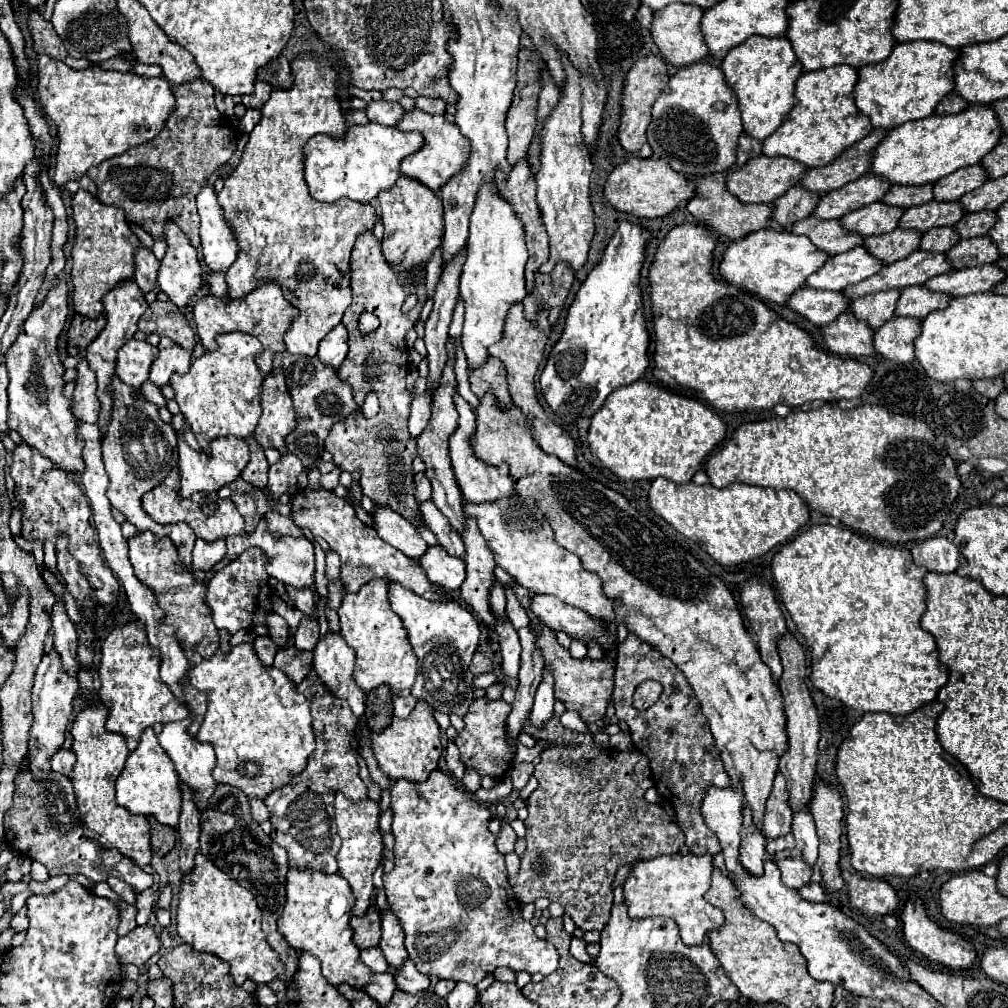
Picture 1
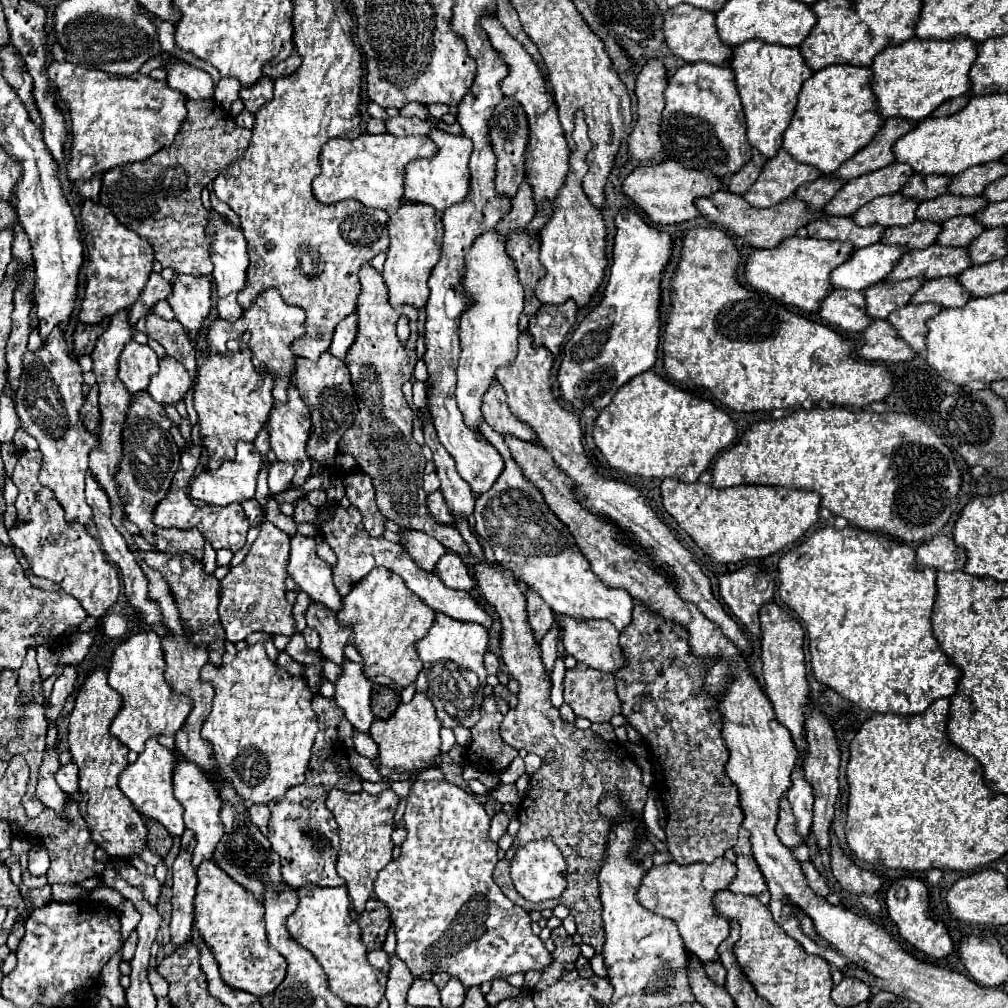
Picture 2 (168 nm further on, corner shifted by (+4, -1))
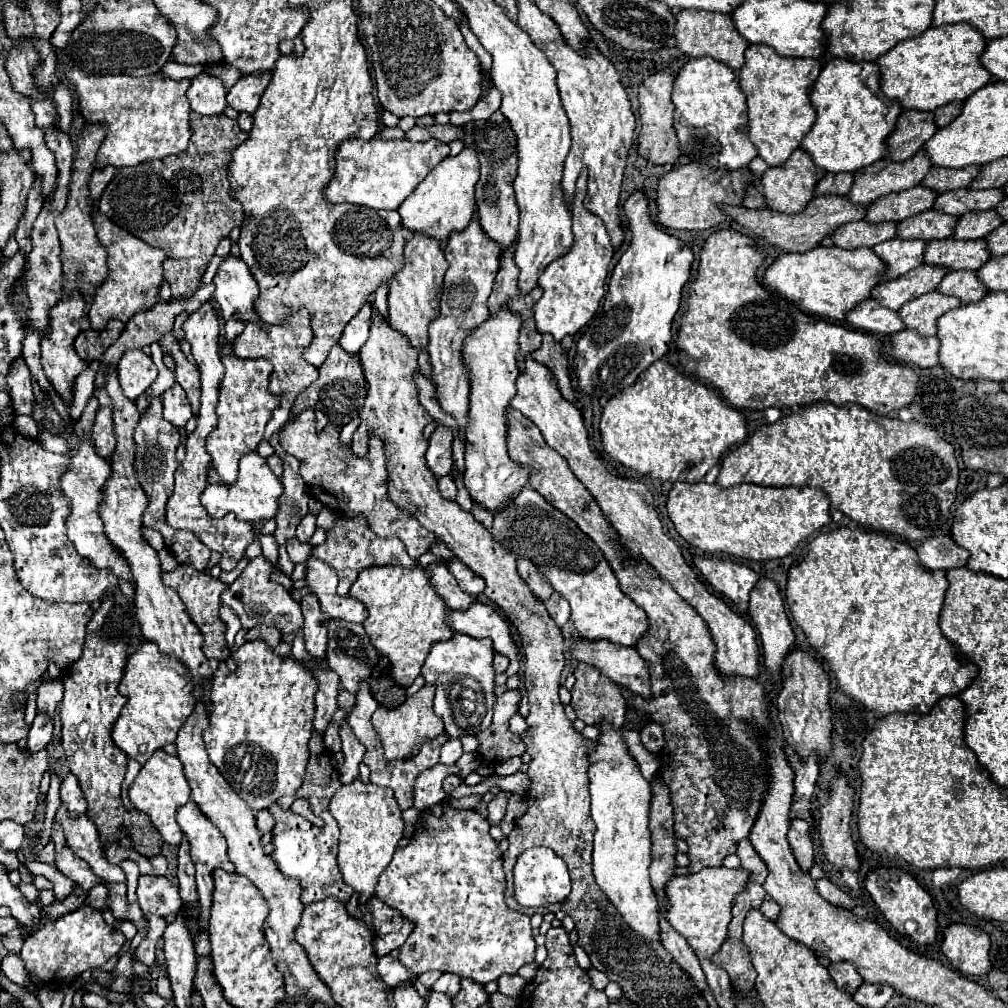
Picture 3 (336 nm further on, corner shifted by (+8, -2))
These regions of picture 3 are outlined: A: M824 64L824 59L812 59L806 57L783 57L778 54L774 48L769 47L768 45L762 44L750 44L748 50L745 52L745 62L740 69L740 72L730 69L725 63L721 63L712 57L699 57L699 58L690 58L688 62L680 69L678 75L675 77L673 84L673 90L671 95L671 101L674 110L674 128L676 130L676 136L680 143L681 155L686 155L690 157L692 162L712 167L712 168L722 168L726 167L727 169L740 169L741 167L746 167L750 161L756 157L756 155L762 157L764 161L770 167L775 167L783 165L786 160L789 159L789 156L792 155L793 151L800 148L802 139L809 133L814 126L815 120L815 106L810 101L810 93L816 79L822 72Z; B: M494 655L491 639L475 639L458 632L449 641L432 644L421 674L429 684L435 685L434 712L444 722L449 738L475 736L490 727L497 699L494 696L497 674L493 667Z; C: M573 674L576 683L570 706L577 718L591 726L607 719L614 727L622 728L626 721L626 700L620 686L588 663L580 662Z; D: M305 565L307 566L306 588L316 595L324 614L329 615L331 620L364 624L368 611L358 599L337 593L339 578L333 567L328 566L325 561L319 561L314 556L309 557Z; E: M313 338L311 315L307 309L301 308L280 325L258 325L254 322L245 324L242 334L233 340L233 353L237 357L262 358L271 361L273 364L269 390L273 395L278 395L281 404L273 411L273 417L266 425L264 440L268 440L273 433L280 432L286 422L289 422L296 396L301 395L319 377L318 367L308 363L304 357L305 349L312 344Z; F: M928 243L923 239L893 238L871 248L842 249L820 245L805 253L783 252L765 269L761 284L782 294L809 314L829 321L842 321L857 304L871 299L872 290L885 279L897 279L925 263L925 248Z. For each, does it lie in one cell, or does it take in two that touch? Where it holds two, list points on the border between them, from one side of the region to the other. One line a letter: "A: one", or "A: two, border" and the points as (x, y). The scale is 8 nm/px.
A: two, border (738, 72), (739, 86), (747, 108), (748, 138), (758, 154)
B: one
C: one
D: one
E: one
F: two, border (871, 247), (885, 264), (884, 275), (886, 278)

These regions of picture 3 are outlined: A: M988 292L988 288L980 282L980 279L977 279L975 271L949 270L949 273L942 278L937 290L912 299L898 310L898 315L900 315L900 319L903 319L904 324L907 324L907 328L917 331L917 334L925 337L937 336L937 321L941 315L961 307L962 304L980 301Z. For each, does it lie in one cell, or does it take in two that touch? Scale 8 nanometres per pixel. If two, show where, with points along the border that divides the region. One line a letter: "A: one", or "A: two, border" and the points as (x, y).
A: two, border (936, 291), (943, 294), (952, 294), (963, 303)

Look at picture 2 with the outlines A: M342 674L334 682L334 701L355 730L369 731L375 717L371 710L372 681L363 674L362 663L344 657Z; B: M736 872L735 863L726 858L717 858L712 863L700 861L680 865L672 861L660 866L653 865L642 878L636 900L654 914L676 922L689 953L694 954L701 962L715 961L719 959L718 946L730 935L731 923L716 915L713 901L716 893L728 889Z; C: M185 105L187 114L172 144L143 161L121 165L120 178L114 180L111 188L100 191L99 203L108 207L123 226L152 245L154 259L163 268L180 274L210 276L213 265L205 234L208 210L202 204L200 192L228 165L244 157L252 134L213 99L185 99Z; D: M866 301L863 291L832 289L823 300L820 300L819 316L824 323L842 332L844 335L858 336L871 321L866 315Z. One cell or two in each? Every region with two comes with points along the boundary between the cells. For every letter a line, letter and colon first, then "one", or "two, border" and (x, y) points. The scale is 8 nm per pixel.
A: one
B: one
C: one
D: one

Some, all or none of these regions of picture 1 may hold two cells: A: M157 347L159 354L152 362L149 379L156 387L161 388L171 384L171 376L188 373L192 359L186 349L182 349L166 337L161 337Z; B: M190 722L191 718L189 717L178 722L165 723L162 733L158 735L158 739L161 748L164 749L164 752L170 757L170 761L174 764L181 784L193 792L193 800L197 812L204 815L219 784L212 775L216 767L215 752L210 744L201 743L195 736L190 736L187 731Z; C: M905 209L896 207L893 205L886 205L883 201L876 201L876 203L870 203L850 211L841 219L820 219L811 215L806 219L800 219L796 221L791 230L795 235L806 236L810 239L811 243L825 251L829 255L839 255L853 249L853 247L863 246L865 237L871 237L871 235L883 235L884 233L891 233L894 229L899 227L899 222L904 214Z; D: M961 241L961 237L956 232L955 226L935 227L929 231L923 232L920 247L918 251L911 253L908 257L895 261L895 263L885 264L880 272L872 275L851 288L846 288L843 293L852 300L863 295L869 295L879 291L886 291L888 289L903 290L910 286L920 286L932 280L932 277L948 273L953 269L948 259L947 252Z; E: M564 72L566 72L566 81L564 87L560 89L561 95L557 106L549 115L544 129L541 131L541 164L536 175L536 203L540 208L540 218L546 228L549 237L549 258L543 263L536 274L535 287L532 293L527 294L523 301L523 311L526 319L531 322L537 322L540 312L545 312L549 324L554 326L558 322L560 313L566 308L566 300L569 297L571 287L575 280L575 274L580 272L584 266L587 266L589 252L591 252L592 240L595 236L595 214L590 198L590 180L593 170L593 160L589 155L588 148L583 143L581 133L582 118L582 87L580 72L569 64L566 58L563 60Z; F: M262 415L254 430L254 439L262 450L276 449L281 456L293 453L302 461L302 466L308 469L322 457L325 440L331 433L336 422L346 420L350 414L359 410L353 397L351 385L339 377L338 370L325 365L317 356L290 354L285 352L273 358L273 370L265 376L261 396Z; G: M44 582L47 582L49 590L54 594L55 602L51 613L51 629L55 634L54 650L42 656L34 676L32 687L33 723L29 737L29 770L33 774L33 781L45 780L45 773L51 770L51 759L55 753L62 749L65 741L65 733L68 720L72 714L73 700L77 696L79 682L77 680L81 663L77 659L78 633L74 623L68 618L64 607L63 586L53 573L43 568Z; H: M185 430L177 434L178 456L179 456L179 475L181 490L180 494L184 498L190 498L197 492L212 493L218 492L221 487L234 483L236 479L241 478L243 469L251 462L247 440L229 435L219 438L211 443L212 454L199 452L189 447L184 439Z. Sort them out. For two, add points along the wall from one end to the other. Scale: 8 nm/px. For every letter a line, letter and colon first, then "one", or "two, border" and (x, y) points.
A: one
B: one
C: two, border (840, 219), (839, 221), (848, 230), (854, 230), (864, 238)
D: two, border (919, 250), (943, 252), (946, 254)
E: two, border (539, 272), (550, 273), (558, 263), (562, 262), (575, 273)
F: two, border (282, 355), (281, 366), (285, 384), (298, 416), (295, 427), (286, 438), (289, 451)
G: two, border (55, 649), (60, 660), (60, 667), (76, 680)
H: one

